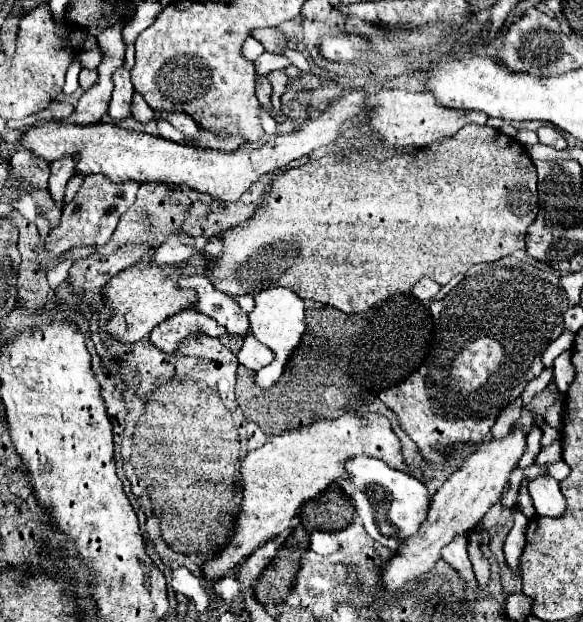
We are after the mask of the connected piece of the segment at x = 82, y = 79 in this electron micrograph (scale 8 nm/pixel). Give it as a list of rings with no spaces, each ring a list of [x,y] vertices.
[[[81,69],[81,73],[79,73],[79,85],[83,89],[89,89],[89,87],[95,85],[97,77],[99,77],[97,75],[97,69]]]

